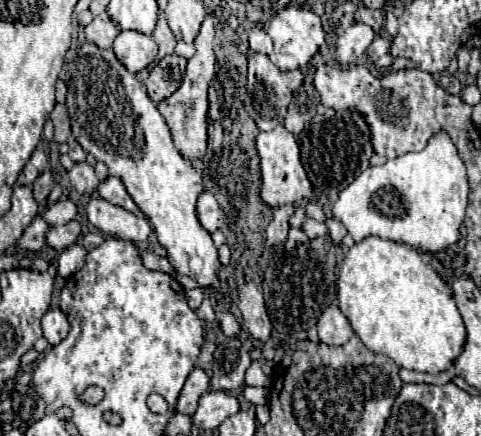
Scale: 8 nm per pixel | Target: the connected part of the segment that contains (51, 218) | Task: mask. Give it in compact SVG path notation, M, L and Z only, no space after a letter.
M60 199L56 205L48 207L48 211L42 217L50 227L54 227L54 225L66 225L76 217L76 213L78 213L78 207L70 199Z

